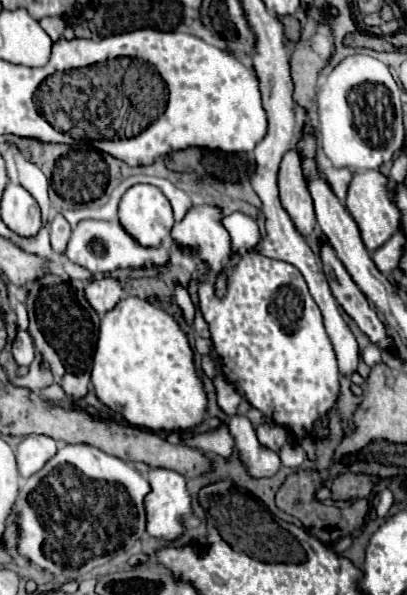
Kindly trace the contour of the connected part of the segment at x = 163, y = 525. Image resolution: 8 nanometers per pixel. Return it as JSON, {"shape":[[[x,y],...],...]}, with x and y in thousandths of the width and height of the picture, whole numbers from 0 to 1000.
{"shape":[[[386,787],[386,790],[366,790],[366,810],[371,810],[376,824],[361,834],[361,894],[381,904],[415,908],[415,911],[445,904],[450,894],[455,894],[455,881],[445,877],[445,871],[474,867],[474,850],[469,850],[469,830],[459,824],[459,807],[425,790]]]}

